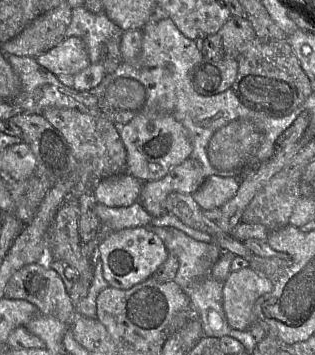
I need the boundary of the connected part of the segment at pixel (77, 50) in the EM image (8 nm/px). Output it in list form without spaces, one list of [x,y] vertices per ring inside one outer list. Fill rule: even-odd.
[[[79,37],[65,38],[51,50],[35,57],[35,60],[55,76],[74,76],[91,64],[86,45]]]

